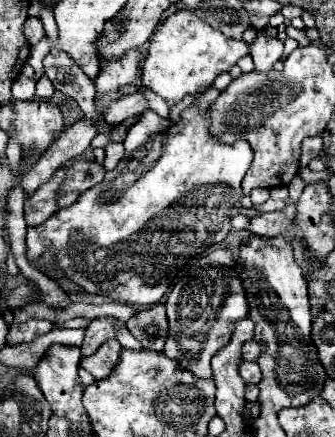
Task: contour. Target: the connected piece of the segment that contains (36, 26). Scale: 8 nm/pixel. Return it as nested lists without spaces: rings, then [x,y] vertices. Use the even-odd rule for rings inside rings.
[[[29,17],[29,19],[25,21],[23,31],[25,31],[25,37],[27,37],[27,41],[29,41],[31,45],[35,45],[35,43],[45,35],[43,23],[41,23],[39,19],[35,19],[35,17]]]

